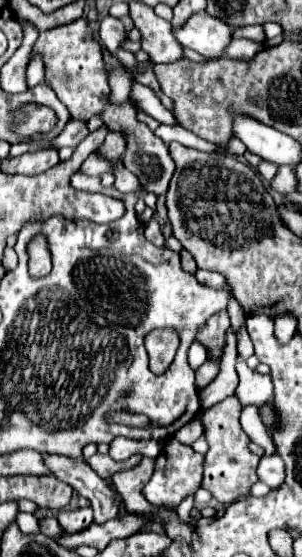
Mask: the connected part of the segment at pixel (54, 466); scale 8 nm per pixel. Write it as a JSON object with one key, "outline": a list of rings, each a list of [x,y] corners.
{"outline":[[[44,455],[44,465],[50,473],[72,485],[80,495],[88,497],[94,509],[94,523],[102,525],[118,515],[118,499],[108,489],[106,481],[96,475],[96,471],[82,459],[66,455]]]}

